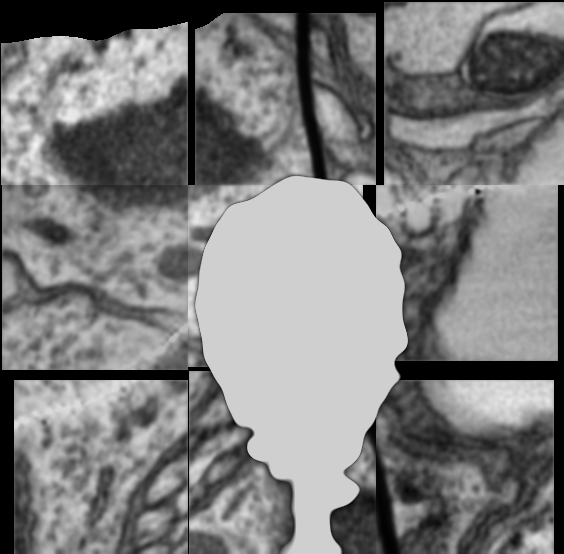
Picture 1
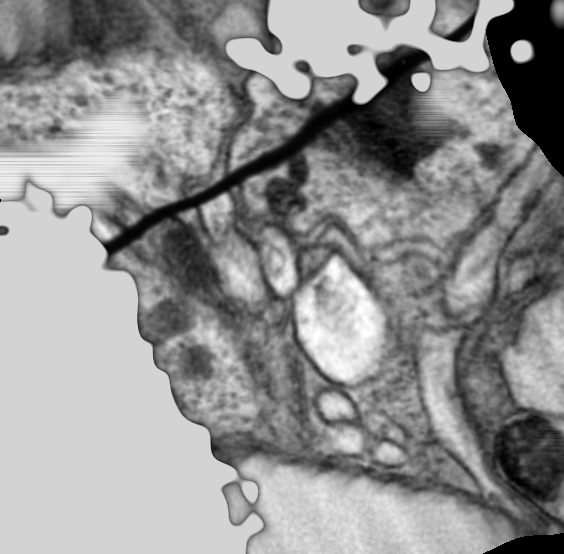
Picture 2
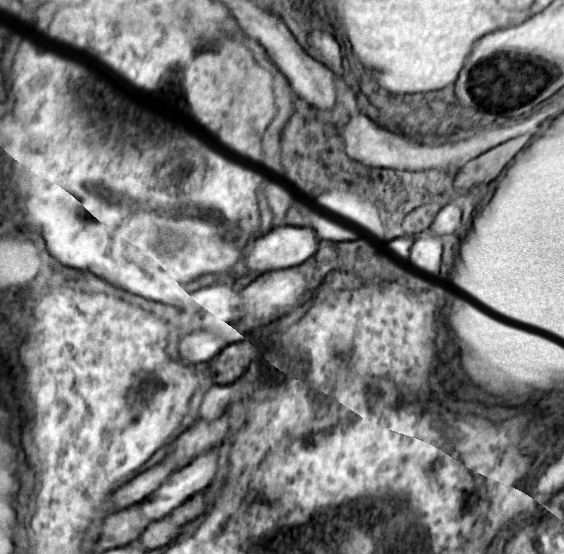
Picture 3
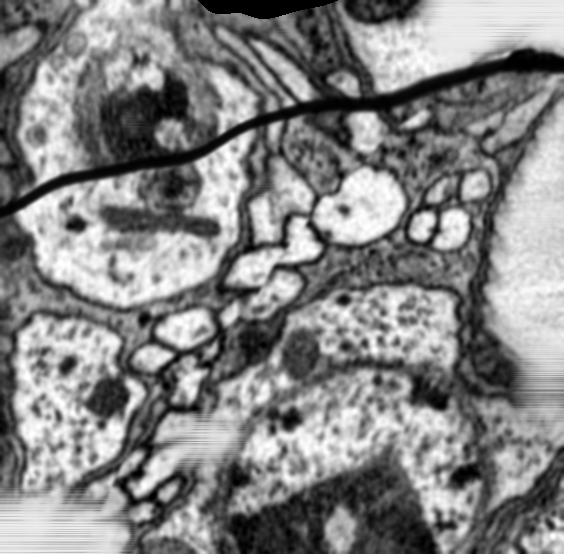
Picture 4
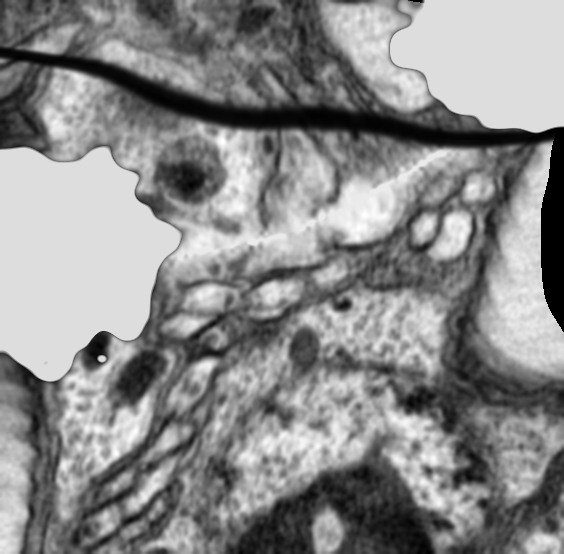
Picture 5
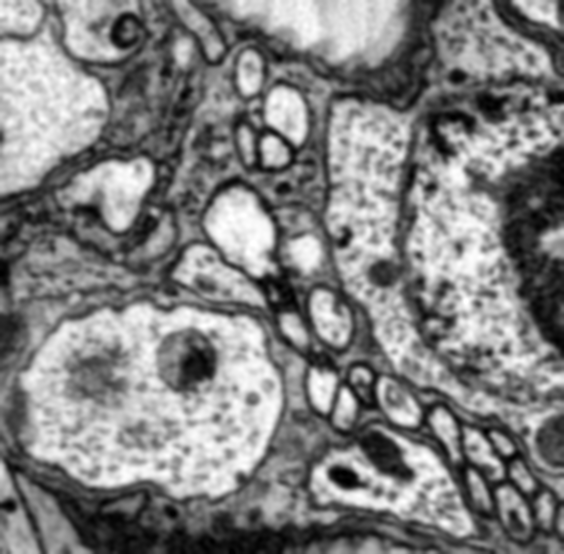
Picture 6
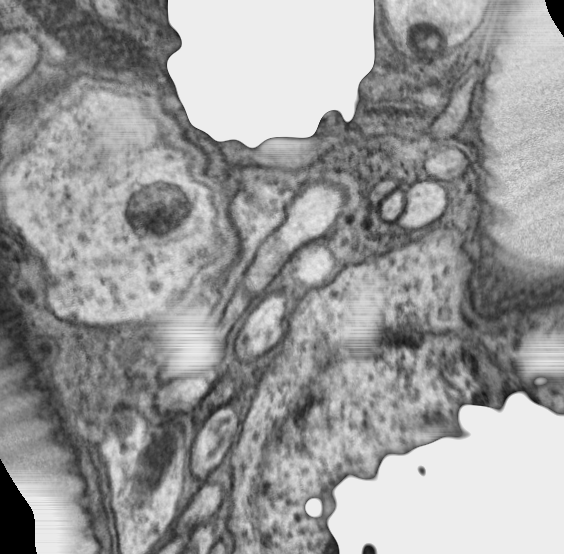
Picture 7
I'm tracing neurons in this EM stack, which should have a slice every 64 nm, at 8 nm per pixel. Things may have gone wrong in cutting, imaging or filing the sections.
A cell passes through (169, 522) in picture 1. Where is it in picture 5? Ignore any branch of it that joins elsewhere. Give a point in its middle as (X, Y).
(106, 522)

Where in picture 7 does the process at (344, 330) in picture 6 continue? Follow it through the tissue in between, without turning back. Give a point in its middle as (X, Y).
(263, 329)

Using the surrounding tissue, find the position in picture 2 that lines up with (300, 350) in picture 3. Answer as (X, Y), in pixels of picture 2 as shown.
(194, 314)

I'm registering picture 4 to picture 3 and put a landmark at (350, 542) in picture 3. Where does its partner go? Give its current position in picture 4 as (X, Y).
(334, 520)

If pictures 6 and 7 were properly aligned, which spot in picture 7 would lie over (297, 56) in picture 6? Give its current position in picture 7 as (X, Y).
(475, 192)

